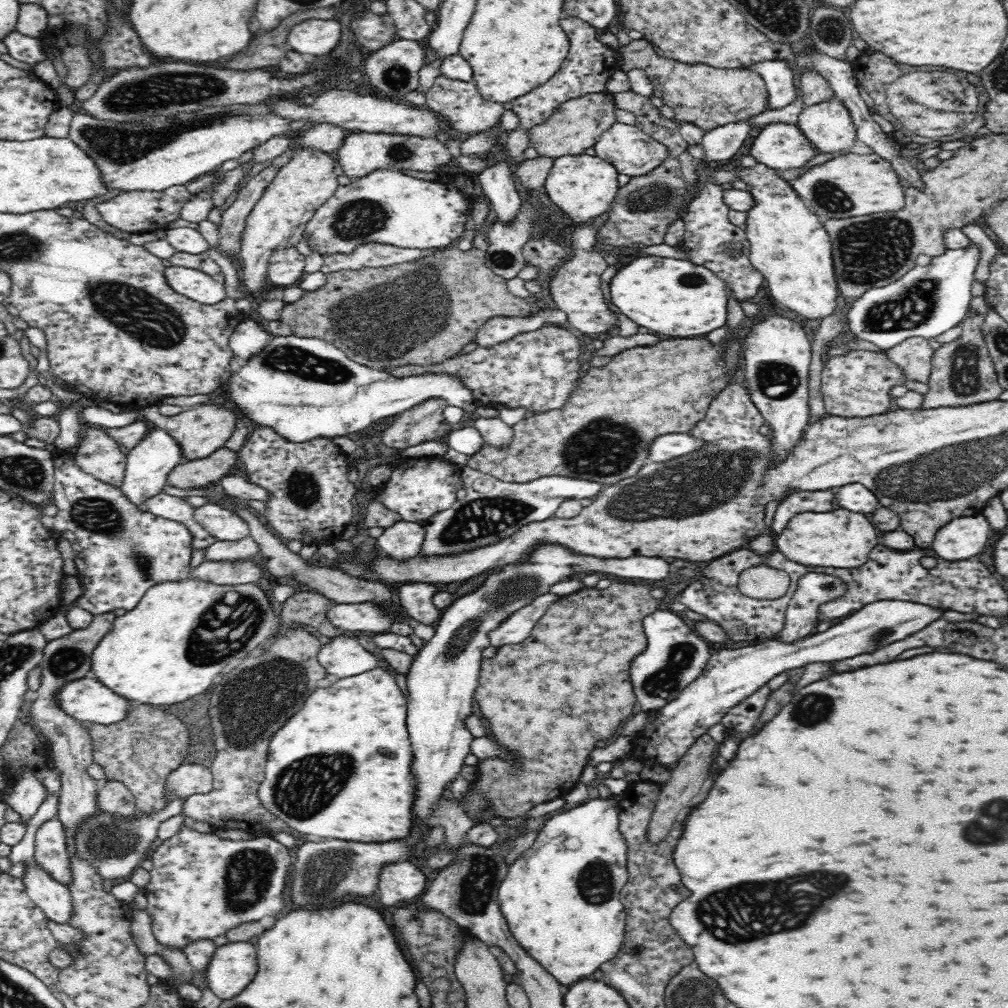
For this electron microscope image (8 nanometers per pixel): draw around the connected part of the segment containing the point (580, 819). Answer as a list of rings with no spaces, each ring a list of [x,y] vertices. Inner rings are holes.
[[[613,794],[609,799],[591,799],[586,800],[584,803],[578,805],[577,808],[572,808],[567,812],[556,814],[552,816],[550,820],[546,821],[544,828],[540,830],[536,842],[524,852],[520,854],[510,866],[507,876],[504,878],[500,889],[498,890],[497,899],[498,906],[502,911],[503,917],[506,919],[506,924],[513,934],[513,937],[518,941],[518,945],[530,957],[532,957],[538,964],[541,964],[560,984],[567,988],[576,984],[578,980],[589,978],[591,974],[594,974],[598,968],[600,969],[604,962],[612,960],[616,953],[622,948],[624,942],[625,920],[626,913],[624,905],[620,900],[620,891],[623,886],[628,884],[628,866],[627,866],[627,854],[628,845],[620,833],[620,806],[619,802],[614,799]]]

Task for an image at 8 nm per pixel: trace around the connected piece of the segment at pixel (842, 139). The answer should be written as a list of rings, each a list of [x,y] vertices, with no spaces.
[[[832,98],[805,106],[799,114],[797,126],[816,151],[842,152],[857,139],[857,129],[850,111],[842,101]]]

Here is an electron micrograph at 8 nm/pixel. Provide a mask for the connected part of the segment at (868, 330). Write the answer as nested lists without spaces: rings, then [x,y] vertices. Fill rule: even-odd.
[[[973,244],[967,249],[946,249],[940,256],[931,257],[930,262],[924,266],[916,263],[900,277],[898,282],[880,288],[868,288],[860,298],[854,300],[846,315],[847,328],[852,337],[868,341],[885,352],[898,346],[904,340],[913,337],[935,339],[942,333],[958,326],[968,313],[973,298],[970,290],[972,290],[972,282],[974,282],[974,271],[979,269],[982,255],[983,252],[977,244]]]

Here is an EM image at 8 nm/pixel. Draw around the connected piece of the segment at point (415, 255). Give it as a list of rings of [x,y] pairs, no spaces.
[[[369,242],[360,244],[351,253],[332,253],[324,256],[321,271],[331,274],[334,271],[358,270],[362,267],[382,268],[395,264],[409,263],[428,256],[430,250],[400,248],[390,244]]]

